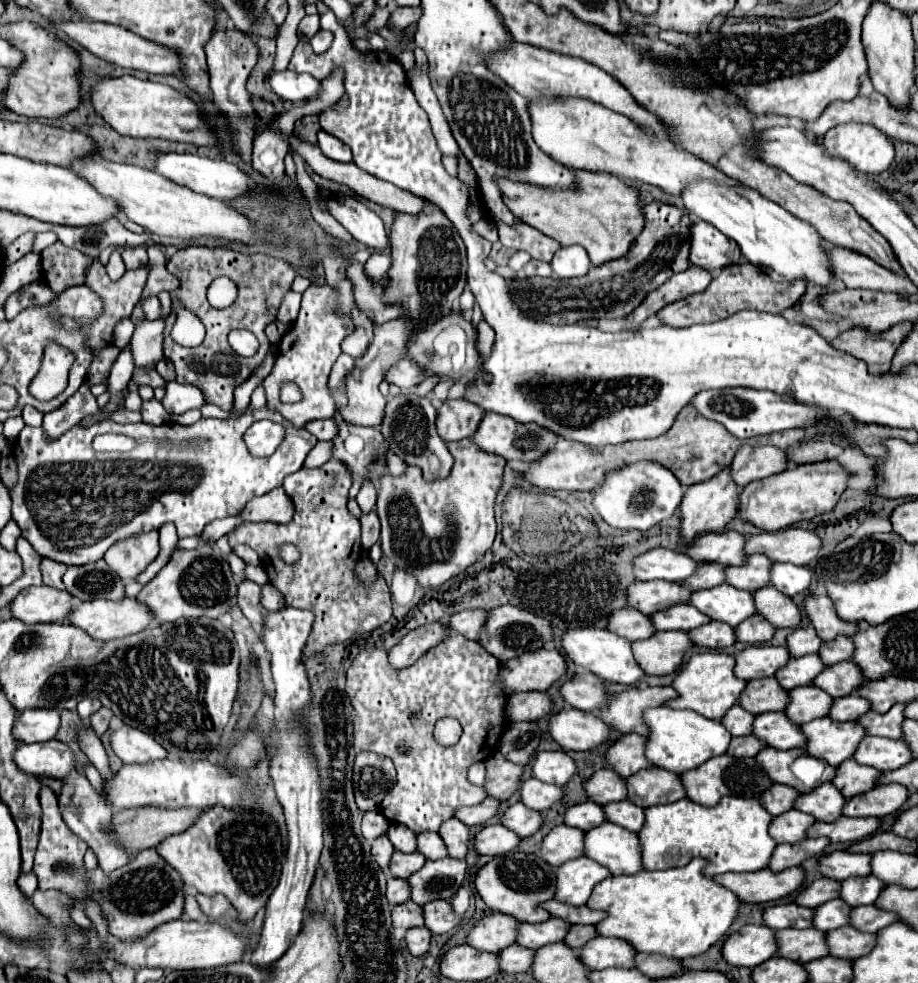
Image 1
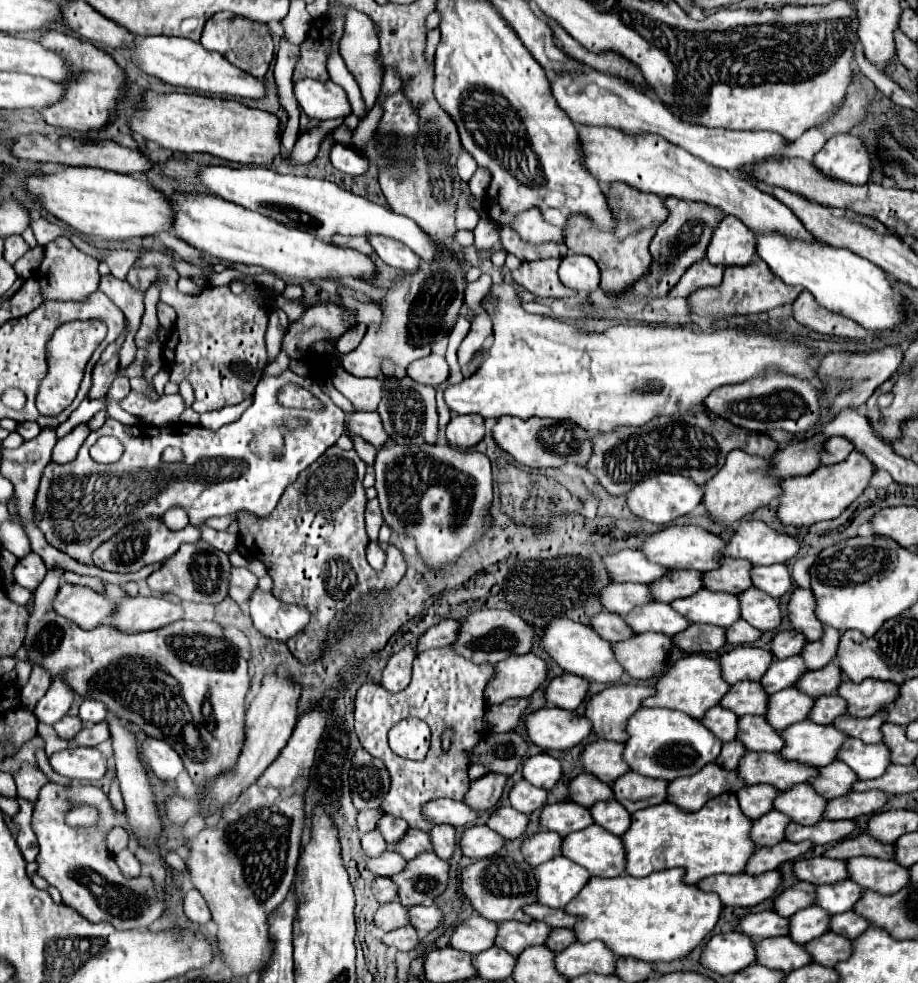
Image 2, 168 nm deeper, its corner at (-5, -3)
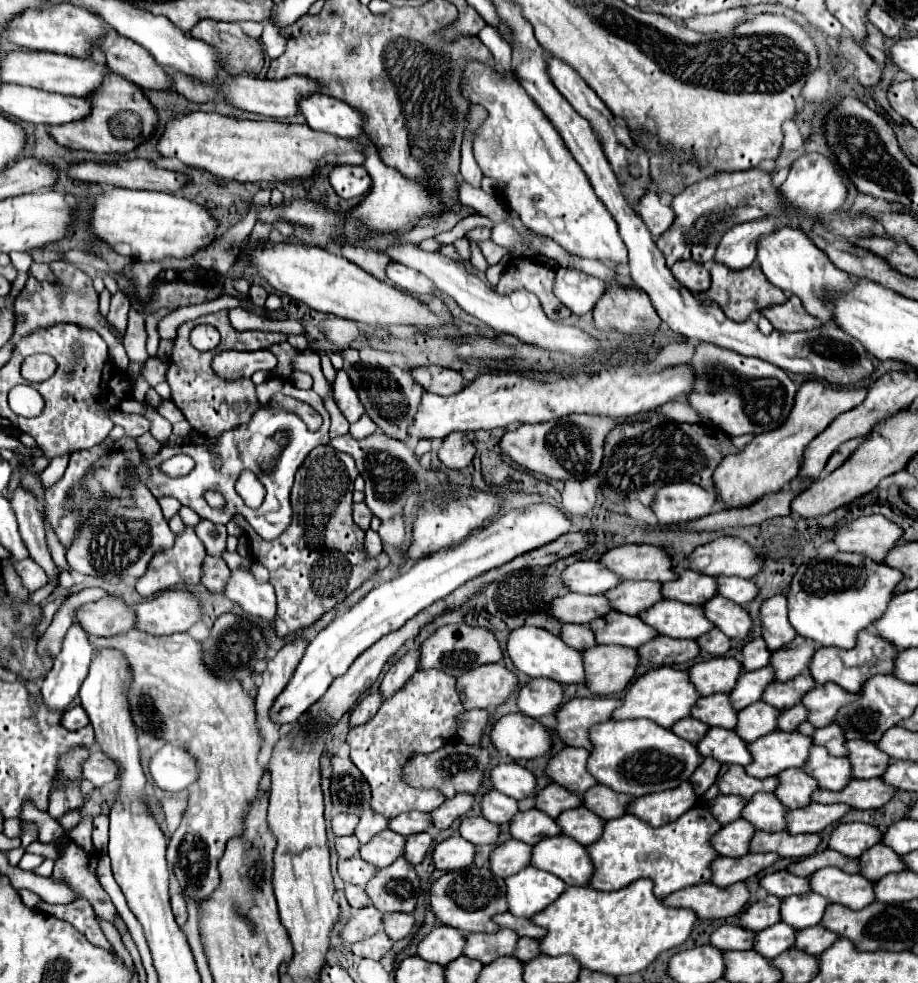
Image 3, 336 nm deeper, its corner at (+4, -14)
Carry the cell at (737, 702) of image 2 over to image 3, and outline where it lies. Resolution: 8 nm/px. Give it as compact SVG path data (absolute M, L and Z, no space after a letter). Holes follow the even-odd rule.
M712 694L698 698L694 710L690 710L690 716L708 726L720 726L720 728L736 726L736 710L732 708L728 694Z

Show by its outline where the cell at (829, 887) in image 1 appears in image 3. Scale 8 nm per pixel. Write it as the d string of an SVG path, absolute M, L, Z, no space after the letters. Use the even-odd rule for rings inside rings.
M766 896L764 900L758 900L750 904L740 914L740 926L750 932L760 932L780 920L780 898Z

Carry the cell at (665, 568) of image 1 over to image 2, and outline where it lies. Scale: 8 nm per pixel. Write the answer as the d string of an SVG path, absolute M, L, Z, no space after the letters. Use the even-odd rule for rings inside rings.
M623 549L617 555L605 557L607 571L613 581L617 583L653 583L655 579L661 579L667 575L667 567L659 567L659 563L651 563L641 551Z

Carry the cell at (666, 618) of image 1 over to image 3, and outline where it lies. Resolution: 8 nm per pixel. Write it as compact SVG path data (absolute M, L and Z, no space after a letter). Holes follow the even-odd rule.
M614 610L610 614L604 614L602 618L596 618L586 626L594 632L598 644L618 644L638 648L642 642L648 642L656 636L656 632L648 624L644 624L638 616L620 614Z

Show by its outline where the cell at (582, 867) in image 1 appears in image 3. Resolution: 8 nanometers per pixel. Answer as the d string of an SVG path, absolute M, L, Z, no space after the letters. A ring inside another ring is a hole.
M534 866L508 876L504 882L506 898L510 902L510 914L524 918L530 918L536 912L544 910L566 890L566 884L558 876L542 872Z

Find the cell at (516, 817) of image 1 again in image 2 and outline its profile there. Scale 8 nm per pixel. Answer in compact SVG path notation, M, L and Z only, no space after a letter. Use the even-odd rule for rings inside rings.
M499 807L487 821L487 827L503 835L505 839L517 839L525 833L529 825L529 817L523 815L521 811L515 811L513 807Z

